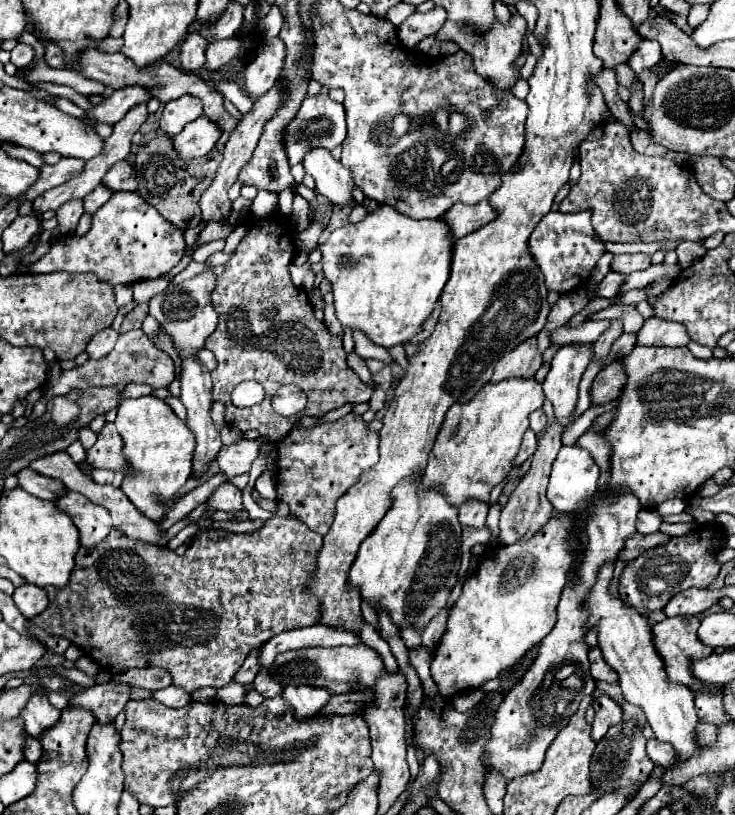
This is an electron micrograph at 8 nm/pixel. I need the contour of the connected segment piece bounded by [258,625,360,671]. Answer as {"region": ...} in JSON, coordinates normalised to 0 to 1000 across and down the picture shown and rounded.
{"region":[[[422,767],[411,772],[397,772],[386,774],[367,787],[362,787],[354,794],[351,811],[356,821],[367,821],[373,816],[376,804],[400,799],[400,796],[414,796],[414,794],[457,794],[457,791],[484,791],[490,789],[487,779],[479,779],[476,774],[452,774],[449,769],[441,767]]]}

